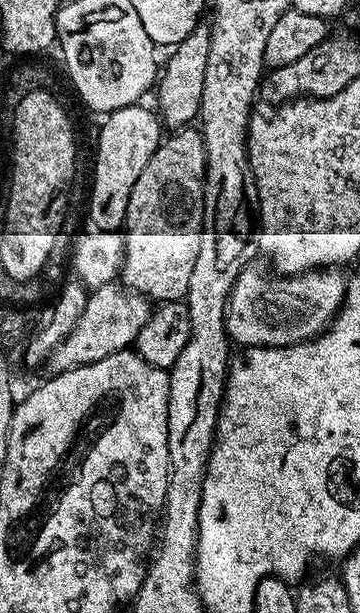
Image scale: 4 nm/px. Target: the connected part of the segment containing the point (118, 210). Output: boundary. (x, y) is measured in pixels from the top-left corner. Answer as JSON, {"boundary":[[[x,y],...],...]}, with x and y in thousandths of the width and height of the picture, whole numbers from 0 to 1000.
{"boundary":[[[406,170],[347,173],[292,188],[283,214],[272,219],[272,253],[261,258],[261,299],[250,303],[250,364],[264,375],[342,374],[356,346],[356,320],[378,300],[400,268],[422,261],[442,232],[456,223],[456,206],[442,188]]]}

